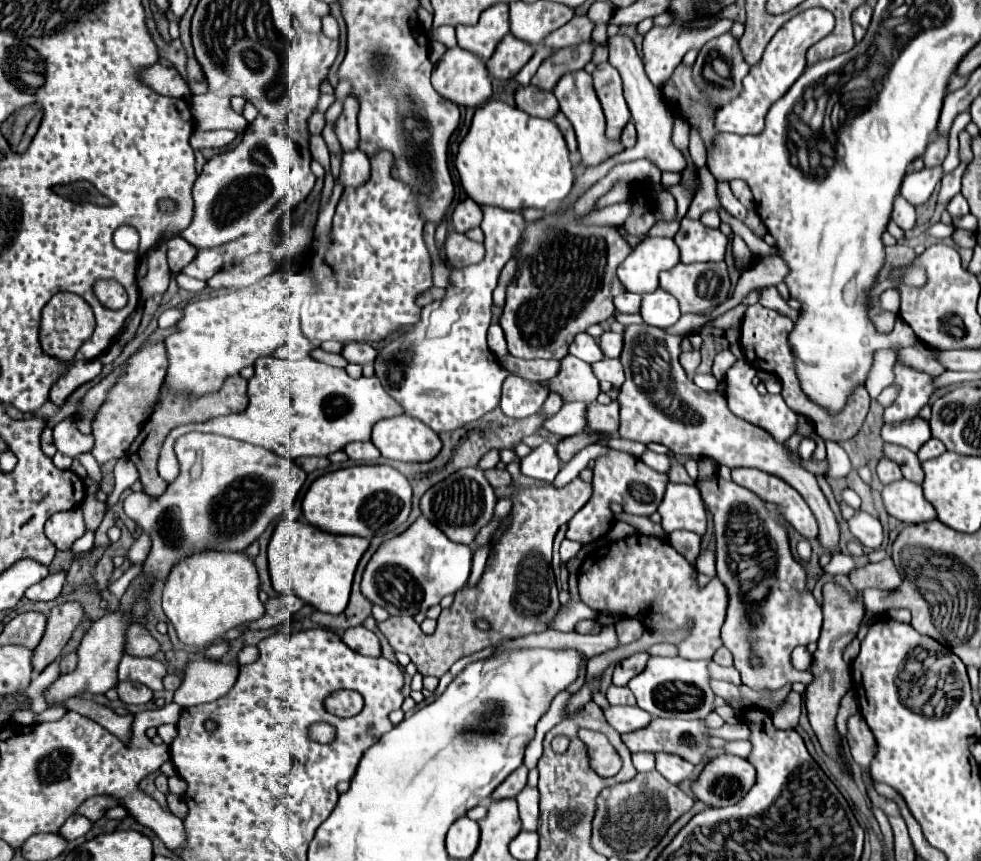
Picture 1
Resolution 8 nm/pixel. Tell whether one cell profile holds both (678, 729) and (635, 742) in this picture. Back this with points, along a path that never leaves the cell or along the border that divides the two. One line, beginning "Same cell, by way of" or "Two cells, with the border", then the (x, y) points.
Same cell, by way of (656, 735)

